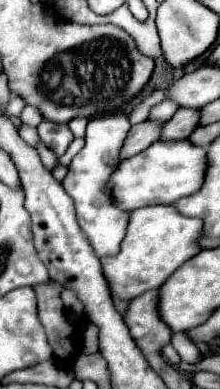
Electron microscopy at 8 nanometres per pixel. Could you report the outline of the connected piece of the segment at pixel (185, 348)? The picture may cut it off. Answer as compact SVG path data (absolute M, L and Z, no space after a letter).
M175 333L173 339L171 339L171 343L173 343L175 351L181 355L181 361L191 363L191 365L201 363L201 359L203 359L201 351L199 351L199 349L197 349L197 347L195 347L183 333Z

